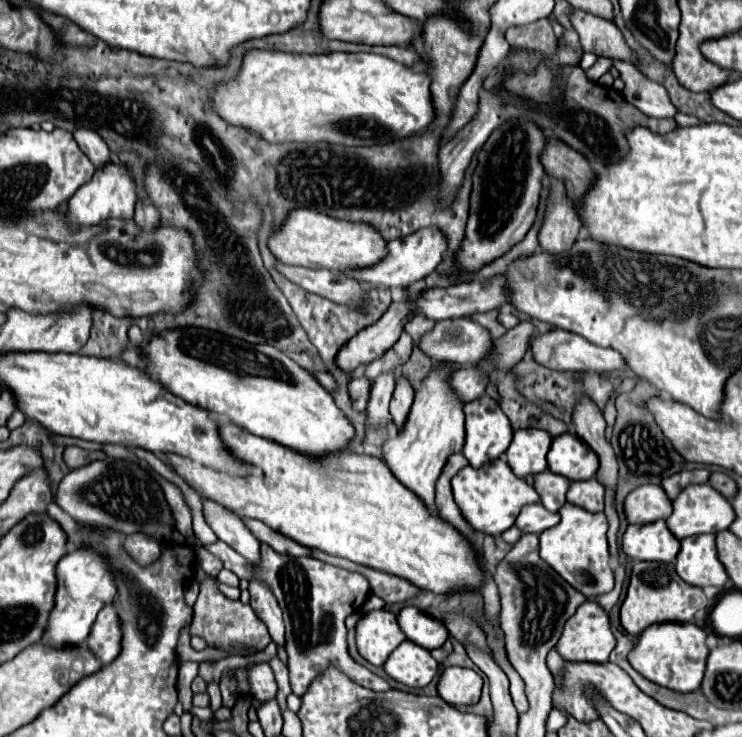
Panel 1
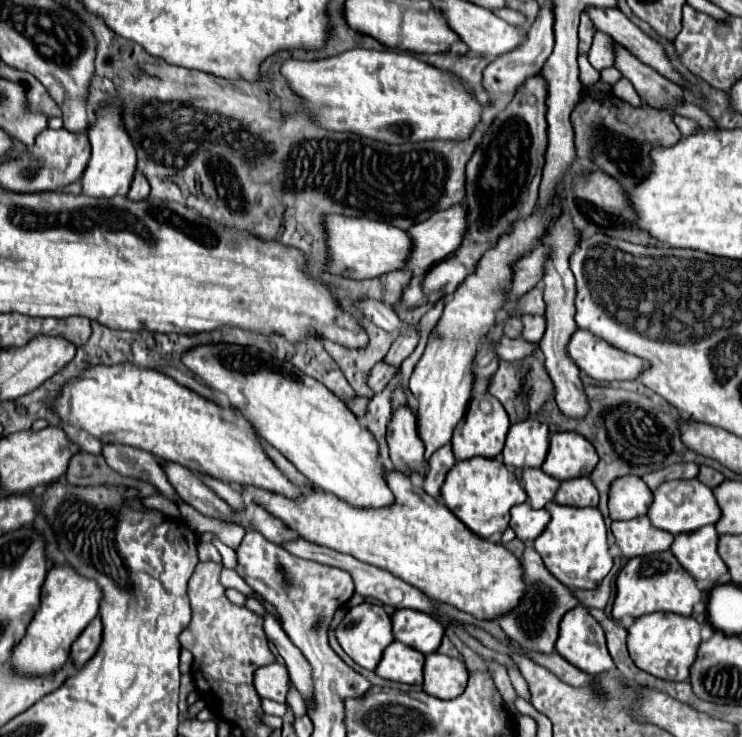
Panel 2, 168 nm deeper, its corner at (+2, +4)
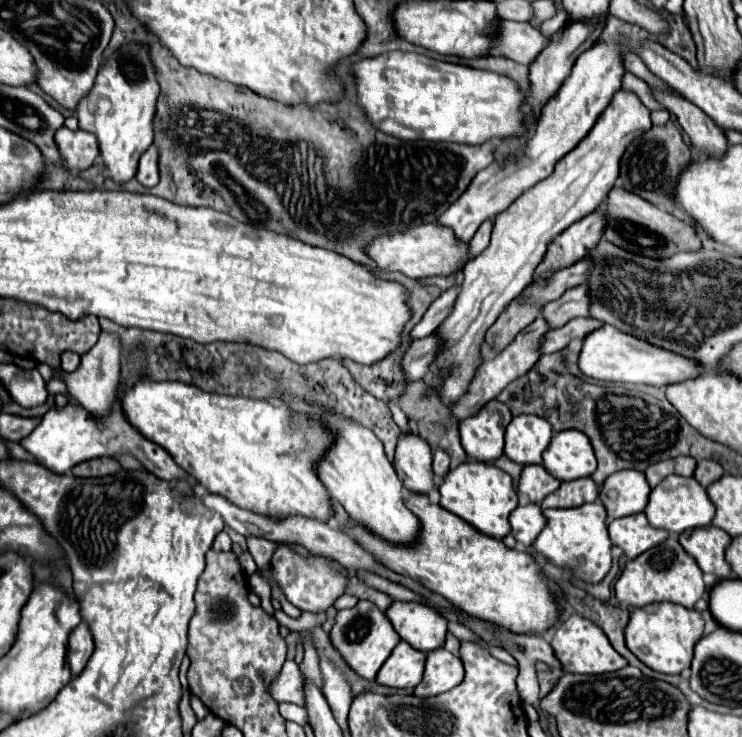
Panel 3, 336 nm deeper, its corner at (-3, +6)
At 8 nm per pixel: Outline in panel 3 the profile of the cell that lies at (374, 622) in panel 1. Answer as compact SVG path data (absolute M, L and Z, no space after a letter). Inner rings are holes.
M359 600L357 606L353 606L349 610L339 610L335 616L335 624L329 632L329 638L331 638L331 644L335 646L335 650L349 664L349 668L355 670L365 680L375 680L379 668L389 658L389 654L397 646L397 642L401 640L397 636L397 632L393 630L391 622L387 620L387 616L369 600Z

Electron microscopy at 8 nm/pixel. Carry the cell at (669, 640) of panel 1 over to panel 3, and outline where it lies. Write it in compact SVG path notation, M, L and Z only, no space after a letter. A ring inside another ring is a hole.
M671 602L649 604L643 608L633 608L629 624L625 628L627 648L649 668L663 674L681 674L689 668L693 658L695 642L703 636L705 620L697 610L689 610Z

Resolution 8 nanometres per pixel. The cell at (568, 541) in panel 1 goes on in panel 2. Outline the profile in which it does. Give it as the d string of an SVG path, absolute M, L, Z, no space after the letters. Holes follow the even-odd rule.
M556 502L546 504L546 510L552 514L552 520L546 526L546 530L540 534L540 538L534 540L534 548L542 556L544 566L562 584L566 584L574 590L578 590L578 588L596 588L604 580L604 576L612 570L612 556L608 554L608 531L600 510L598 508L570 508L570 506L562 506L562 504L556 504Z

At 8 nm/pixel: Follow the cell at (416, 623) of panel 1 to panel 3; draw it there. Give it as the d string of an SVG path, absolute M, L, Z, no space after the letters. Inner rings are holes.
M393 600L385 610L385 616L389 618L401 640L421 652L431 652L445 644L447 618L431 606Z

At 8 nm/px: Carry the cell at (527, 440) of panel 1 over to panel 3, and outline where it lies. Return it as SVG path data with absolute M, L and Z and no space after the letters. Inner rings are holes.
M515 416L505 430L505 456L517 464L541 464L543 450L549 446L553 436L551 424L539 416Z

